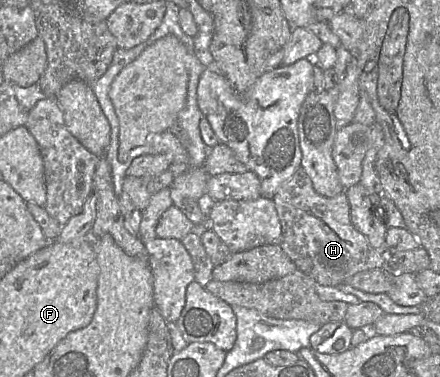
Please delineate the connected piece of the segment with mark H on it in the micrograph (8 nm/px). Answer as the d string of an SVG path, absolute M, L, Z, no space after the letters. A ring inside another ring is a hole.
M299 167L294 174L285 181L272 197L278 219L281 225L282 240L280 246L285 254L292 260L309 257L313 268L310 276L320 285L338 286L358 272L386 266L386 251L374 249L367 238L352 224L350 205L345 192L335 197L325 197L318 194L307 173Z

